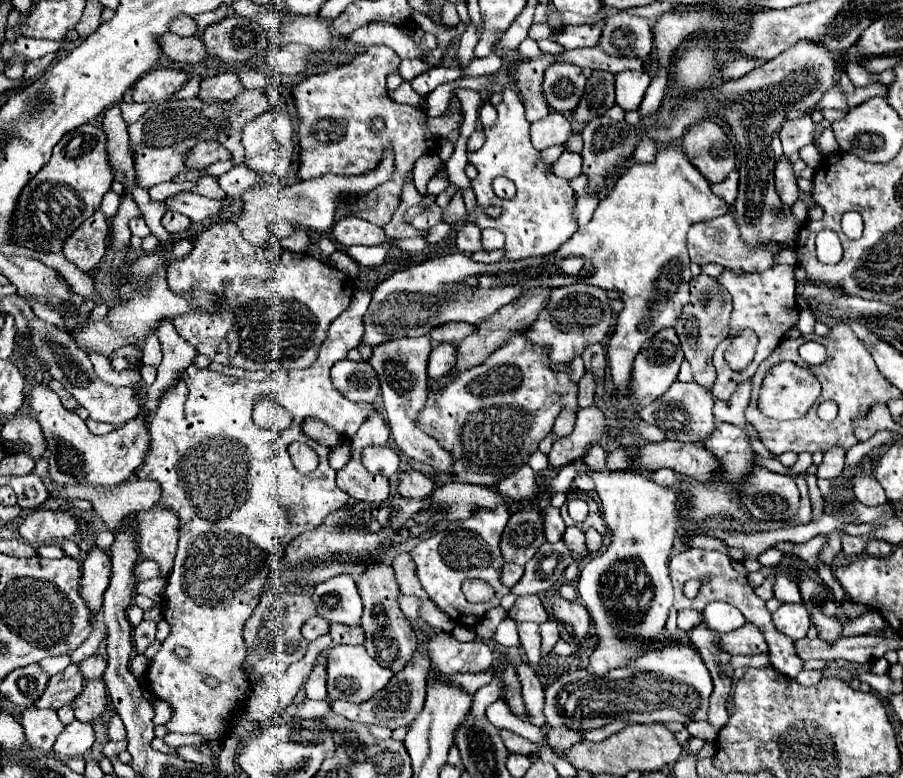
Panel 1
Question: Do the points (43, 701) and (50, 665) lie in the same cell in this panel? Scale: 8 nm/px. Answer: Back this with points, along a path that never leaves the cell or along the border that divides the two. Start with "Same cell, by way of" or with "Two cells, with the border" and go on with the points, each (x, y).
Two cells, with the border (51, 677), (54, 676), (54, 674), (59, 674), (60, 672), (63, 672), (71, 663)

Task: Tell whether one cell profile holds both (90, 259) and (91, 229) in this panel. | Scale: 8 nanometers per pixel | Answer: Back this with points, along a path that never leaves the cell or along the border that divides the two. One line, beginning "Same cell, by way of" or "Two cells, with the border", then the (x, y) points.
Same cell, by way of (90, 245)

